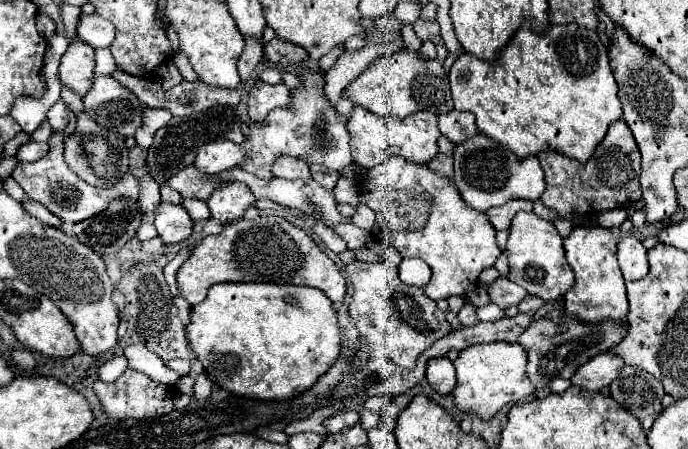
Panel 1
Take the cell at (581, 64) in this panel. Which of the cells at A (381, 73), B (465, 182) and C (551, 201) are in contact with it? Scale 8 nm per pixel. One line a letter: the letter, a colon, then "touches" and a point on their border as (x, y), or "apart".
A: touches (450, 91)
B: touches (505, 146)
C: touches (574, 158)

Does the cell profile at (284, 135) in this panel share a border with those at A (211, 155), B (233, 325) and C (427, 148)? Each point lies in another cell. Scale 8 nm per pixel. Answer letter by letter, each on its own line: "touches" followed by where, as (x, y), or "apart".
A: touches (243, 153)
B: apart
C: touches (349, 140)

